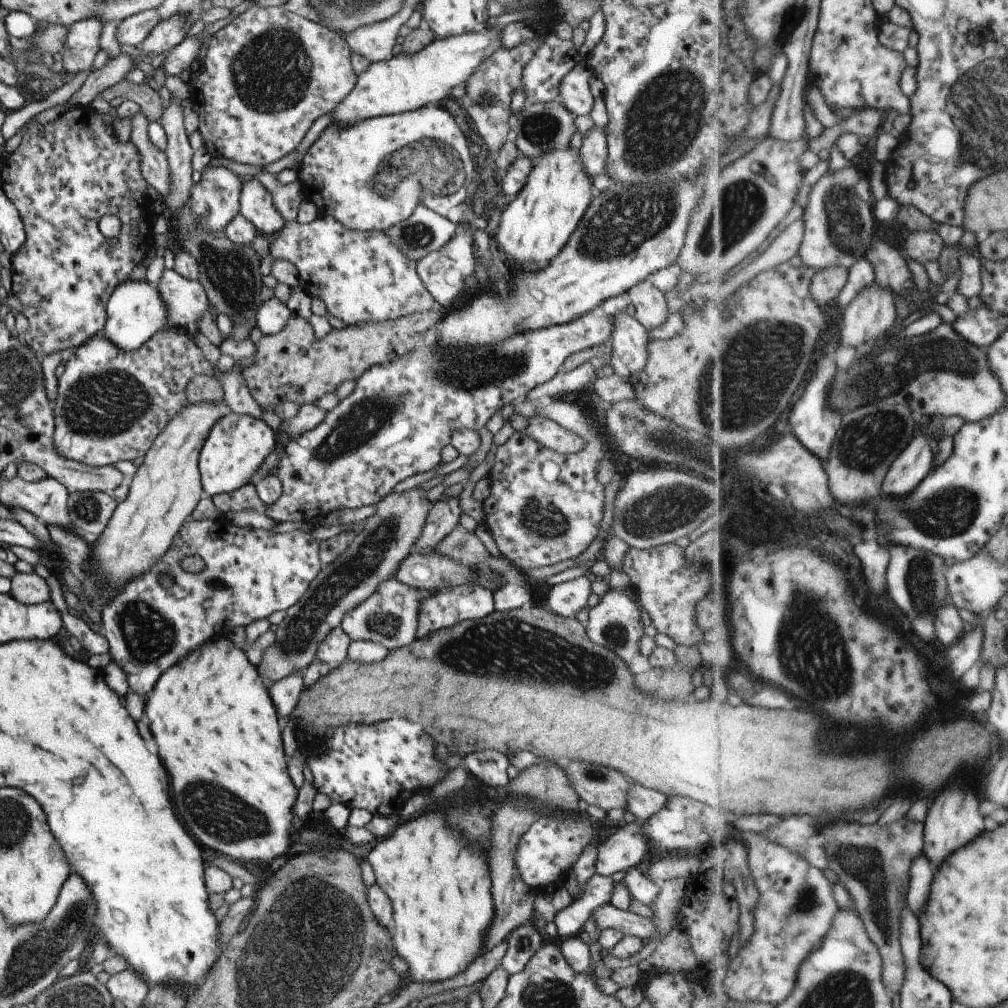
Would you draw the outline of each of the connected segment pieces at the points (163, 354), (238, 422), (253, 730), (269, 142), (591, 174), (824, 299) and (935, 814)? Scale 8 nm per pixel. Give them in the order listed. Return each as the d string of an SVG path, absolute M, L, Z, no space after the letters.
M157 330L147 342L143 342L137 350L133 352L121 352L119 348L115 348L105 336L99 338L87 338L85 342L82 342L75 348L75 352L69 357L69 360L64 364L63 373L57 381L57 397L53 404L53 448L57 454L61 454L63 458L67 460L75 460L75 462L81 462L81 464L87 464L87 466L93 466L93 468L101 468L101 466L107 466L119 462L119 460L135 460L137 457L144 456L149 450L151 442L155 440L155 436L166 428L166 425L177 415L181 413L182 409L185 409L189 405L189 401L186 398L187 384L197 375L206 375L209 377L214 376L213 366L205 360L205 356L201 353L201 350L195 346L193 342L193 336L187 336L187 334L179 335L174 331Z
M241 414L220 417L206 435L198 455L198 474L204 496L227 494L253 483L261 464L275 450L273 432L261 419Z
M228 634L197 646L197 650L165 670L144 700L149 730L169 774L171 800L177 816L201 846L217 850L231 860L265 866L290 846L291 808L297 796L297 788L285 768L282 726L256 667L247 661L244 651L233 646Z
M253 5L212 34L199 70L187 85L188 99L197 114L202 146L209 156L239 164L262 166L294 150L316 118L327 114L353 88L356 76L349 64L344 35L309 21L283 7Z
M593 128L587 130L587 135L582 138L579 146L578 160L584 174L589 181L593 181L596 175L604 171L606 162L605 128Z
M839 266L817 272L810 289L812 300L821 307L829 304L831 300L837 300L847 285L849 276L849 270Z
M951 786L937 798L937 802L929 810L925 824L925 854L935 866L941 866L959 848L973 842L983 830L985 818L979 812L979 798L973 792L965 792L957 786Z

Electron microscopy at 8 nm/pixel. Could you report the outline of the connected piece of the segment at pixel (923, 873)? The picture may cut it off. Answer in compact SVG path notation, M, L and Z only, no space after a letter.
M924 855L917 856L911 864L911 880L906 894L906 905L911 912L920 910L924 905L931 878L928 859Z

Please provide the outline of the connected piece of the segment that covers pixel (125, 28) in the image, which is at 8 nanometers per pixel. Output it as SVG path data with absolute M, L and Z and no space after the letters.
M157 8L143 10L124 18L121 24L117 26L117 42L121 46L129 46L132 44L137 47L141 44L141 40L157 26L159 22L159 14Z

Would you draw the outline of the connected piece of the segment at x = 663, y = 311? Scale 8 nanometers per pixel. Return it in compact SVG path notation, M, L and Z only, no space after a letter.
M651 279L635 284L625 293L626 299L635 309L634 320L648 333L661 327L668 316L664 294L651 285Z

